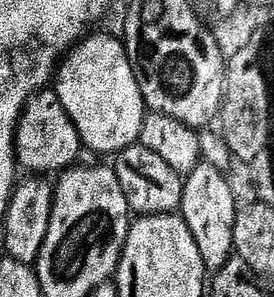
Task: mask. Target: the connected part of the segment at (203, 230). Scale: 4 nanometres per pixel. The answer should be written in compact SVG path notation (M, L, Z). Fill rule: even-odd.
M201 162L184 180L184 193L178 212L183 216L186 226L190 226L190 234L194 234L198 242L202 262L209 273L215 274L229 260L234 244L236 209L229 177L214 166Z

